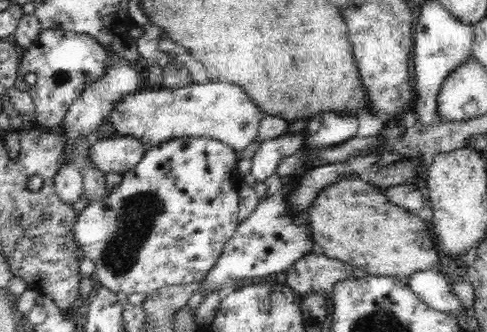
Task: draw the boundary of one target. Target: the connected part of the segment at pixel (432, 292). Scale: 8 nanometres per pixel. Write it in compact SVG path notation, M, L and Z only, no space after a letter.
M418 271L417 274L410 275L410 281L407 286L422 300L422 302L428 304L430 308L442 311L446 314L452 314L457 316L460 311L465 309L462 307L460 301L456 297L456 294L451 290L450 285L444 275L441 275L436 271Z

